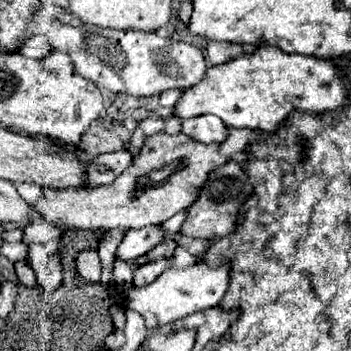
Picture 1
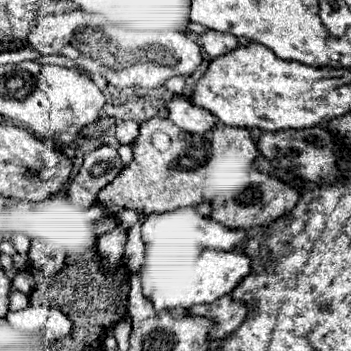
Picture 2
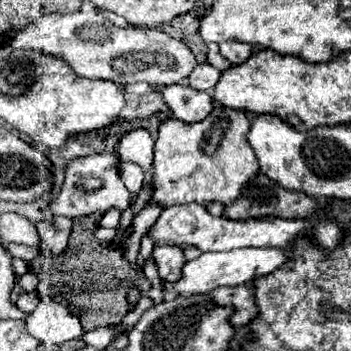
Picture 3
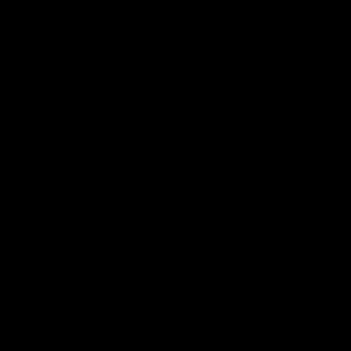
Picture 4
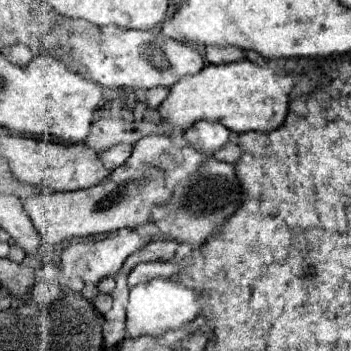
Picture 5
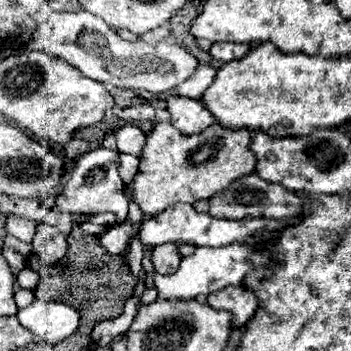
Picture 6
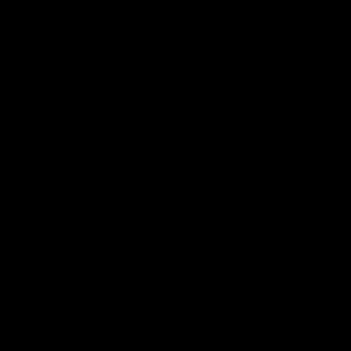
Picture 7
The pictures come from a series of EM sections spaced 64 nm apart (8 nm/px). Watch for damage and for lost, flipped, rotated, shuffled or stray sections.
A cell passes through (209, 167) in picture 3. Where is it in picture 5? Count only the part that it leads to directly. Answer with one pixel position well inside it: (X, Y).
(156, 166)

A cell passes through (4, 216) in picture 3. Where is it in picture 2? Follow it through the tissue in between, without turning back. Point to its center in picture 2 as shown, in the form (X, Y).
(21, 240)

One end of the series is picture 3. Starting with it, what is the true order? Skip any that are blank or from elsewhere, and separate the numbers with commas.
3, 6, 2, 1, 5

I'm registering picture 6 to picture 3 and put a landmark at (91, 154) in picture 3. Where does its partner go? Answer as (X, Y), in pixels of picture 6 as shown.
(90, 149)

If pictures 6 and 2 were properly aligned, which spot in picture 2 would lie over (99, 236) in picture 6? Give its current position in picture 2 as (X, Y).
(103, 231)

